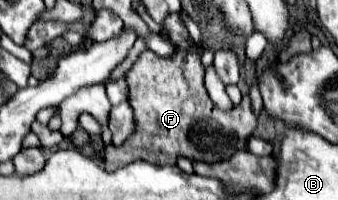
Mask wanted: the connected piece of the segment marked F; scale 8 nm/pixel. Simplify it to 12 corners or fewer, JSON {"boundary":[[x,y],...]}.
{"boundary":[[197,44],[141,54],[125,74],[133,160],[217,162],[245,150],[251,98],[211,110]]}

